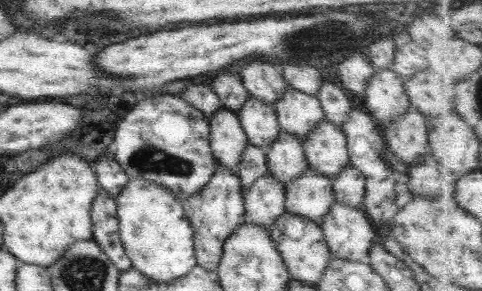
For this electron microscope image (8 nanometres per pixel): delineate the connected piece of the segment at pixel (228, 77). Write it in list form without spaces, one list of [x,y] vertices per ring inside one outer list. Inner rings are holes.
[[[222,71],[210,84],[221,101],[221,107],[238,112],[248,101],[249,93],[238,73]]]

